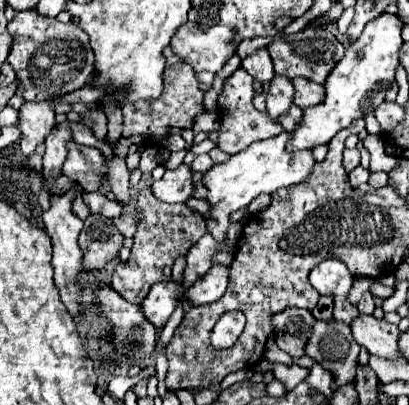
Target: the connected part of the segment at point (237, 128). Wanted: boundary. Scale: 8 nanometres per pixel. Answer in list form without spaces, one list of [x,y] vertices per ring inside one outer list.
[[[239,67],[227,79],[227,83],[223,87],[223,93],[219,97],[219,113],[221,113],[221,127],[217,131],[217,135],[219,135],[219,149],[223,149],[229,155],[239,153],[239,151],[247,149],[251,143],[275,137],[275,135],[279,135],[283,131],[283,127],[279,123],[273,123],[267,113],[259,113],[253,107],[255,91],[253,91],[251,83],[253,83],[251,75],[247,71],[243,71],[243,67]]]

